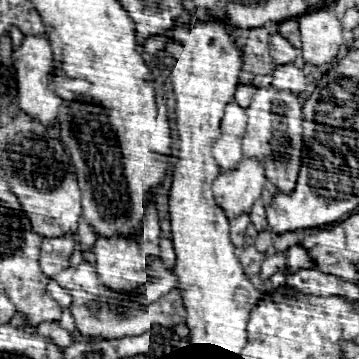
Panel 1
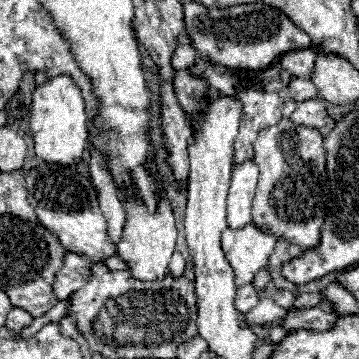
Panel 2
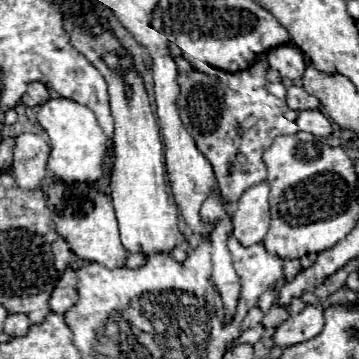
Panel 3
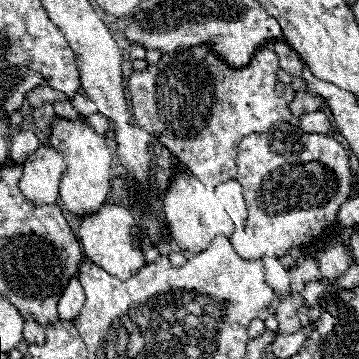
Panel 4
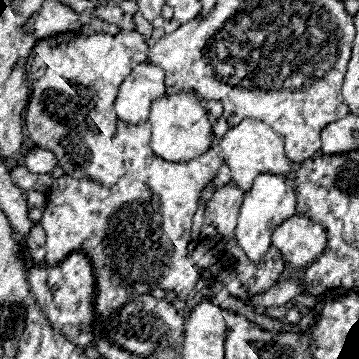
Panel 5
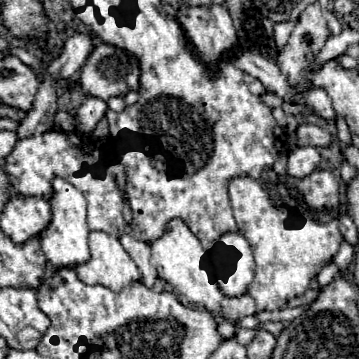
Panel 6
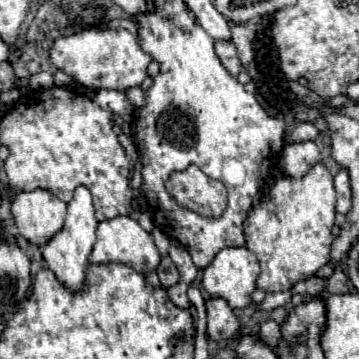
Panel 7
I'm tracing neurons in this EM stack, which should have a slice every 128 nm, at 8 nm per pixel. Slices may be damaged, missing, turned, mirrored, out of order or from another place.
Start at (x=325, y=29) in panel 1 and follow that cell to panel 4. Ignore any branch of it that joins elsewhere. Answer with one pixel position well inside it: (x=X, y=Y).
(x=355, y=123)

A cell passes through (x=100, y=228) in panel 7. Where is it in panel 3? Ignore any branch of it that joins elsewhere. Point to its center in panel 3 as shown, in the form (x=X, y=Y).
(x=88, y=221)

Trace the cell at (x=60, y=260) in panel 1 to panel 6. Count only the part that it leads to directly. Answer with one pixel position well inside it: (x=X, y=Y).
(x=11, y=311)

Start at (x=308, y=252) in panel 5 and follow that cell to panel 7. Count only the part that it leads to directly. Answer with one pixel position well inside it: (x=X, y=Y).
(x=38, y=214)

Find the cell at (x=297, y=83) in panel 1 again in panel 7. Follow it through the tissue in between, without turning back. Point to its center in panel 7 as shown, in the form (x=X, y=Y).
(x=298, y=159)

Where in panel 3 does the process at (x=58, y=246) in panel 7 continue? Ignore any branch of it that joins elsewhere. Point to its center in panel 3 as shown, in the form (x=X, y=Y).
(x=78, y=151)

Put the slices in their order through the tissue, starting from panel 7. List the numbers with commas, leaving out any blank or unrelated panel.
7, 6, 5, 4, 3, 2, 1

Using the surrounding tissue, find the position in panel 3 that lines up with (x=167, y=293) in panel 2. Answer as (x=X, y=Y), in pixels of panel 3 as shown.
(x=179, y=309)

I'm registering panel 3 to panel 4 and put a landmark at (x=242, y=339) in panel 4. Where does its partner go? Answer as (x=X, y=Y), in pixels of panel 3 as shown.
(x=236, y=338)

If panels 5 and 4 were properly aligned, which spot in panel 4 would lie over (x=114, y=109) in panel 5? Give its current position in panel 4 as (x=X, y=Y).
(x=245, y=199)

